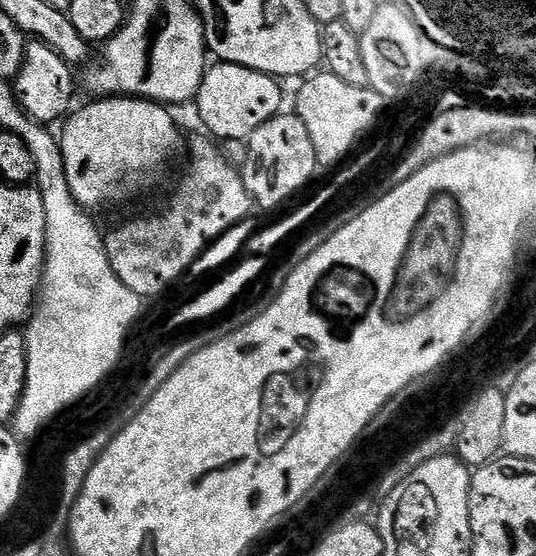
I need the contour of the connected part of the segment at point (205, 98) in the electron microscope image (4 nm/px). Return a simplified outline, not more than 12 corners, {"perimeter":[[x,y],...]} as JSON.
{"perimeter":[[218,61],[197,89],[214,139],[247,140],[282,113],[272,74]]}

